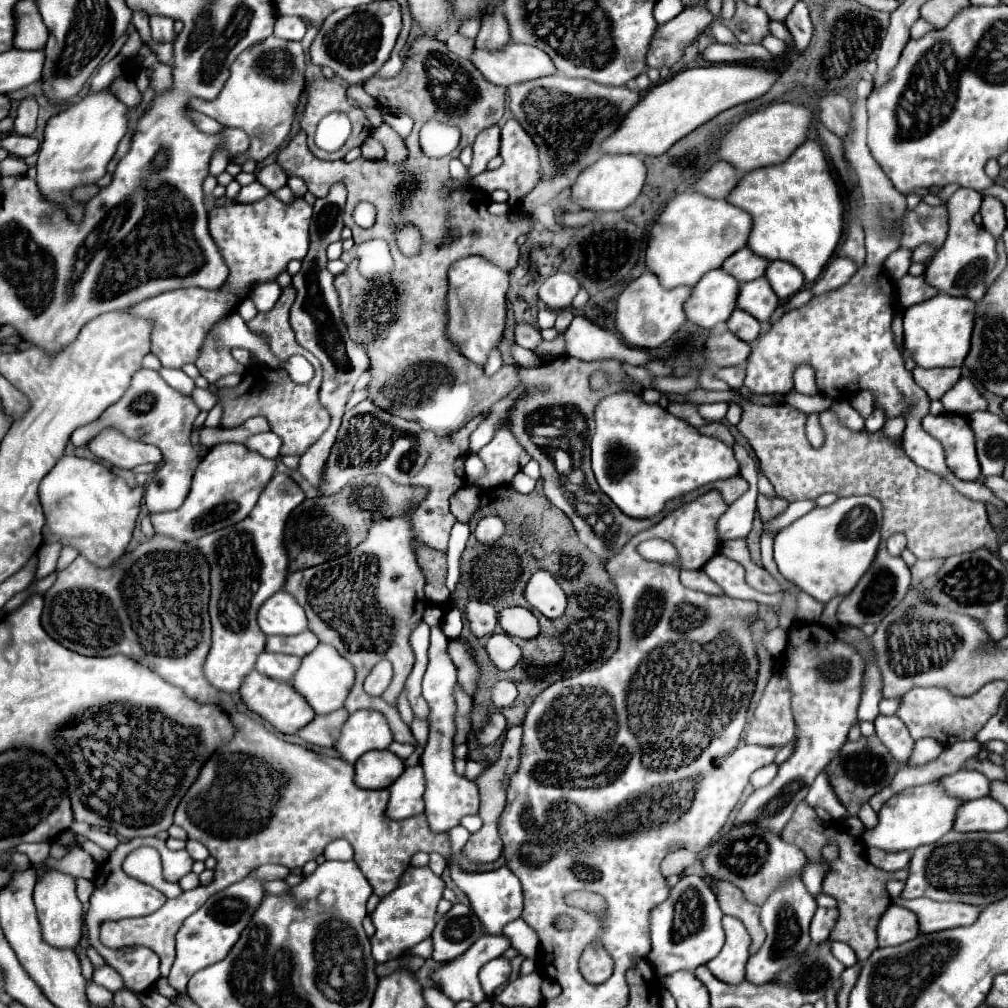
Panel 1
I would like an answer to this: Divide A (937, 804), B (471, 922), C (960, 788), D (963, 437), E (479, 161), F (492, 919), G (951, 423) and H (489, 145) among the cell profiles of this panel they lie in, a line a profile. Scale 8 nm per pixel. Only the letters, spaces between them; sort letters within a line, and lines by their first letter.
A
B
C
D G
E H
F

